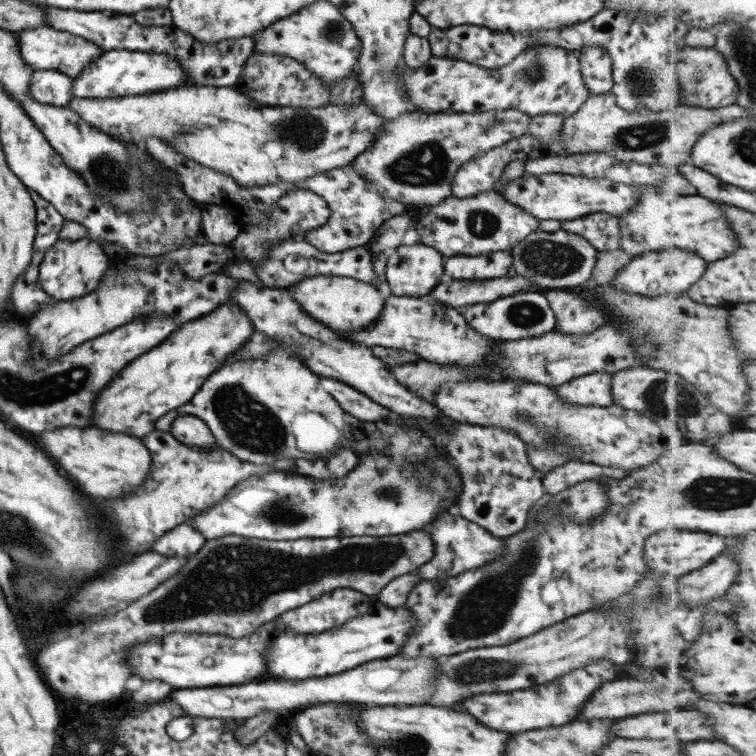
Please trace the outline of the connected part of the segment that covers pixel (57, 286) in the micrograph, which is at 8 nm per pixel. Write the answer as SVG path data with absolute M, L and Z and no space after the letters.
M91 238L79 240L57 239L46 251L39 264L39 284L54 301L65 301L85 296L95 290L109 264L113 262L103 252L99 242Z

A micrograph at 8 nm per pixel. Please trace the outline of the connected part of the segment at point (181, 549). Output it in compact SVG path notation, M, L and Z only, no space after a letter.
M181 523L164 532L155 540L151 551L163 556L185 556L198 552L205 540L203 535L189 523Z

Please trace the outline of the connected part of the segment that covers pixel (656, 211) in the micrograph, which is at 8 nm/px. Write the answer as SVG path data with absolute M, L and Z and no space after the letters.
M635 185L641 195L635 208L618 217L621 242L619 248L631 256L649 250L681 248L699 252L705 260L721 260L739 250L739 240L723 216L723 210L703 196L683 196L681 192L653 192L656 187Z

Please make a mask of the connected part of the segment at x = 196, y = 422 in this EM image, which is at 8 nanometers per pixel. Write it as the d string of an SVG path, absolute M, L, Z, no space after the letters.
M178 415L168 432L175 440L191 448L213 448L216 445L207 425L193 415Z

